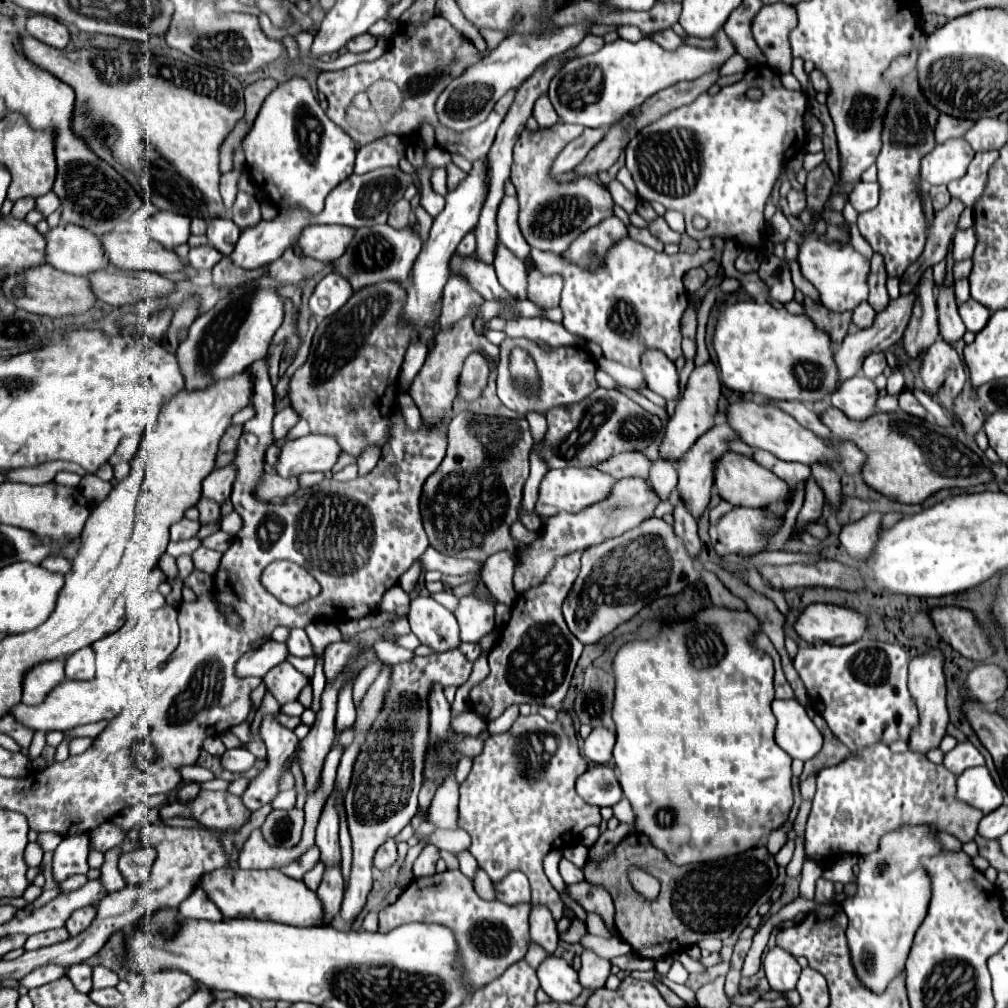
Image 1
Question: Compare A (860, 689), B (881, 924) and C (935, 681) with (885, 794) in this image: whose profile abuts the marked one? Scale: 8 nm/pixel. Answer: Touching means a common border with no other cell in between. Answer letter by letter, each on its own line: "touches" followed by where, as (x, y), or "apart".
A: touches (870, 745)
B: touches (897, 830)
C: touches (916, 752)

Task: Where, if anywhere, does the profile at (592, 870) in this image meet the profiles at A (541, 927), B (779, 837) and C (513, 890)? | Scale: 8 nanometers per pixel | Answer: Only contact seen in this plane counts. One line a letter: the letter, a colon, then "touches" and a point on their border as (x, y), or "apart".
A: apart
B: touches (768, 850)
C: apart

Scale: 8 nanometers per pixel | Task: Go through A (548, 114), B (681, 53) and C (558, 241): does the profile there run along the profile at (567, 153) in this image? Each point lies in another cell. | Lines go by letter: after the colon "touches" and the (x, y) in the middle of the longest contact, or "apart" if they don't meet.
A: apart
B: touches (595, 127)
C: touches (559, 152)

